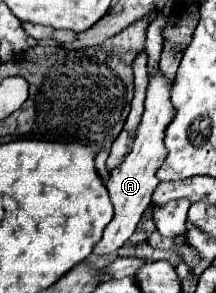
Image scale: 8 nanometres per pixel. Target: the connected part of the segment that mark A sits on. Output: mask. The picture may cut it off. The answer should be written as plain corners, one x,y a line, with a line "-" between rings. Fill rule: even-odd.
158,67
152,71
148,95
146,95
146,111
142,115
132,151
118,169
110,171
110,179
106,181
106,187
108,187
108,193
110,193
110,199
114,205
114,219
106,225
100,243
94,247
96,255
106,255
106,253
118,251
124,245
124,241
136,231
136,225
140,223
144,211
148,209
148,205
152,201
152,193
154,193
156,185
160,183
156,173
162,167
162,161
166,159
166,145
164,145
166,125
170,125
170,121
174,119
174,105
170,101
172,85
174,85
174,81
170,81

